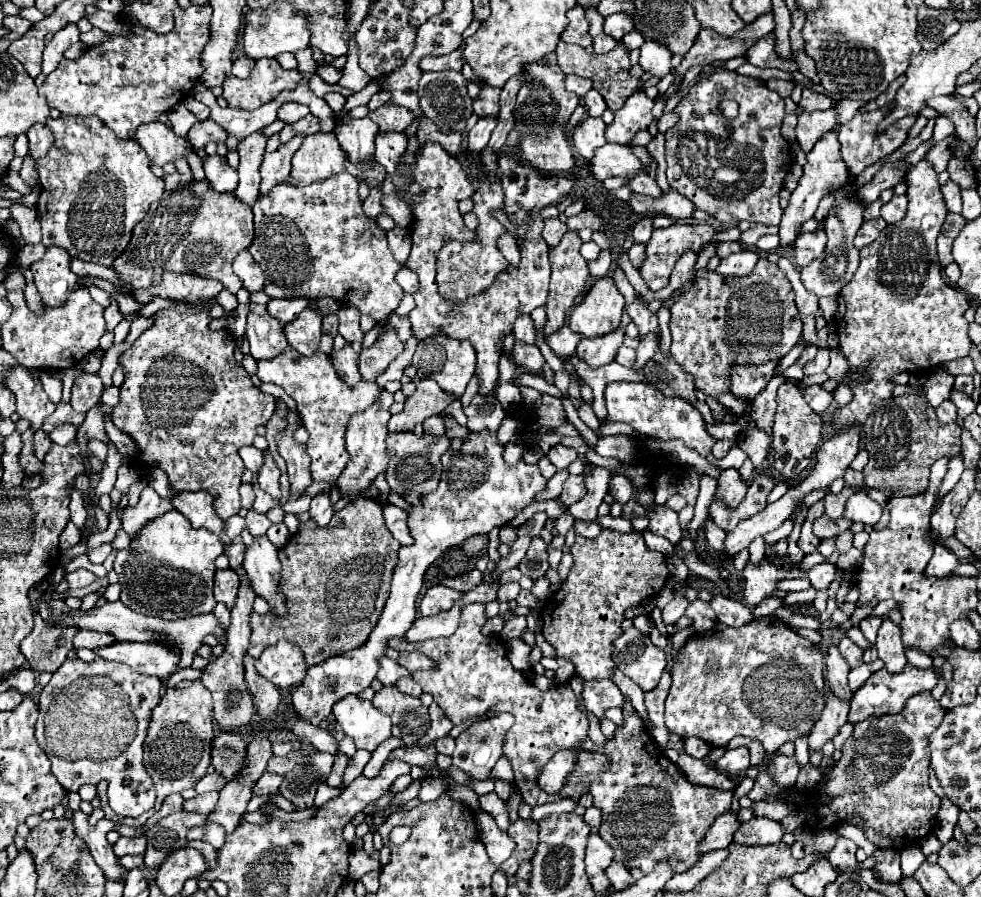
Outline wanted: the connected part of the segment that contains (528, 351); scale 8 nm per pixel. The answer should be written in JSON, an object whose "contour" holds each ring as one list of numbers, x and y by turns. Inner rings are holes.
{"contour":[[514,343,512,349,514,359,524,365,530,373,542,373,542,365,544,365,544,357,540,353,540,349,536,345,526,345,526,343]]}

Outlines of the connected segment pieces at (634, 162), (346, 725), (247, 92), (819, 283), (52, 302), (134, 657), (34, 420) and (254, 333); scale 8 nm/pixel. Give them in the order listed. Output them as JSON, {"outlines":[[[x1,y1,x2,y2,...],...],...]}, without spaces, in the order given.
{"outlines":[[[606,143,596,149,596,157,590,161,590,171,598,181,606,177,634,177,642,171,642,163,634,157,630,147]],[[356,695,340,699,332,713,342,725,344,733,354,739,356,749,374,751,382,741,390,737,390,717,380,713,380,709,376,709,370,701,362,701]],[[276,59,256,61,248,79,228,77,224,81,224,99,236,109,258,109,272,101,280,91,294,91,300,83,300,73,296,69,286,71]],[[852,175,848,177,848,181,842,185,842,189,848,189,846,193,840,193,840,189,834,189,832,195,836,197,834,205,828,209,828,213,824,215,824,231,828,237,826,249,820,257,816,257,816,261,812,261,808,267,804,267,800,271,800,279,804,283,804,287,814,293,816,297,828,297,828,295,838,295,842,291,842,287,846,285,848,279,852,279,852,273,858,269,858,249,854,247,854,237,860,229,860,225,864,223,864,205,860,205,858,197,856,197,856,189,852,187]],[[48,247,44,257,32,267,34,285,48,307,60,307,76,289,78,277,70,269,70,255,66,249]],[[116,641,104,649,94,651,98,657,130,665,134,671,154,677,168,677,178,671,180,657,156,643]],[[20,365,8,367,8,373,4,377,6,387,16,395,16,413,22,419,28,419,32,423,30,427,38,431,44,419,56,409,56,405,44,393,40,379]],[[250,303,246,339,250,343,250,353,256,361,278,357,288,345,280,323,272,315,268,315,266,305,256,303]]]}

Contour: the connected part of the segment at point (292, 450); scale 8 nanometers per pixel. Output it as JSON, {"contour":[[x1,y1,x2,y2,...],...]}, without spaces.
{"contour":[[292,409,286,413,286,429,276,435,278,443,278,453,284,457,286,467,288,467,288,479,292,487,290,501,296,501,304,489,312,483,310,475,310,457,306,453,306,445,298,443,294,439,294,431,300,427,300,415]]}

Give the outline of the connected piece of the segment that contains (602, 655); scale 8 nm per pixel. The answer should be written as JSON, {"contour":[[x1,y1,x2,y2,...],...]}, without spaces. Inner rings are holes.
{"contour":[[604,529,596,539,576,535,574,565,560,591,552,593,542,613,542,635,558,657,568,657,582,679,608,679,614,669,614,639,620,637,624,611,648,597,656,597,668,581,666,557,650,551,642,533,616,533]]}

